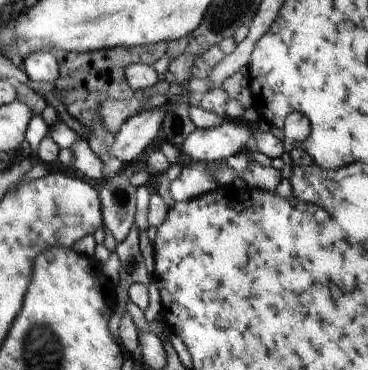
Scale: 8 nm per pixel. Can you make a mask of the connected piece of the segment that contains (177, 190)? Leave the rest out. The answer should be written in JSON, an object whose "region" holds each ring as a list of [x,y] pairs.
{"region":[[[200,161],[188,163],[181,174],[170,183],[170,196],[175,202],[191,201],[218,188],[214,171]]]}

